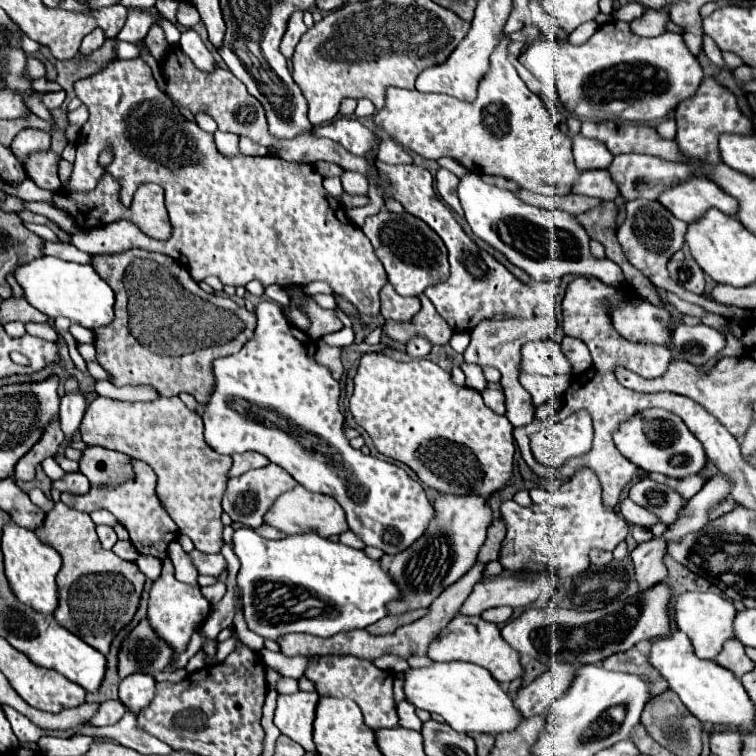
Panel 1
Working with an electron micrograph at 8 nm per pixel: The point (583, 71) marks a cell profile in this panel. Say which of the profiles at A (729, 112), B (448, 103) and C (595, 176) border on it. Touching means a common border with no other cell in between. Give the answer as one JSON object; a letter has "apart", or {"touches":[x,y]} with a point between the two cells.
{"A":{"touches":[688,97]},"B":{"touches":[543,102]},"C":"apart"}

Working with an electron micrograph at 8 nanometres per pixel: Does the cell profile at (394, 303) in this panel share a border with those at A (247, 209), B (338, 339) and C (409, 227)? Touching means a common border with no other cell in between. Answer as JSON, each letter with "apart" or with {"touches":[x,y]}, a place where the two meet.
{"A":{"touches":[379,297]},"B":"apart","C":{"touches":[399,293]}}

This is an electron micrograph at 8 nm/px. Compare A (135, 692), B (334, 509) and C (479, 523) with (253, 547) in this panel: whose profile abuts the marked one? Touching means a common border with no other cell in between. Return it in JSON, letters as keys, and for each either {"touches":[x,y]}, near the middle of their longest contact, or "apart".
{"A":"apart","B":{"touches":[309,530]},"C":{"touches":[395,582]}}

